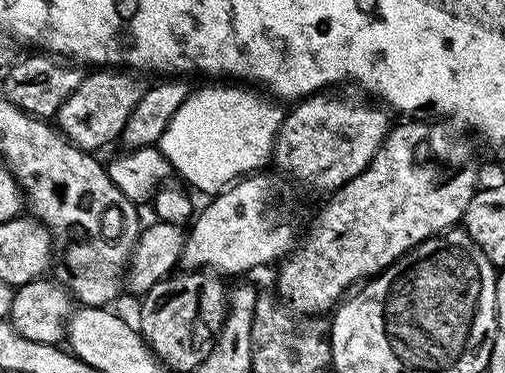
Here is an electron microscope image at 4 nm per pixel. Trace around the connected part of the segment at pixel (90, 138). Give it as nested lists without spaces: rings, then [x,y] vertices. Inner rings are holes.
[[[95,69],[90,73],[84,74],[81,85],[73,89],[73,93],[53,119],[58,131],[74,147],[95,153],[98,152],[98,147],[103,147],[114,139],[116,142],[122,136],[133,109],[137,109],[141,101],[145,87],[134,79],[134,74],[123,69]]]

